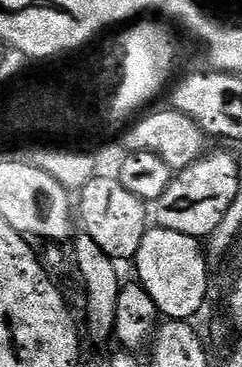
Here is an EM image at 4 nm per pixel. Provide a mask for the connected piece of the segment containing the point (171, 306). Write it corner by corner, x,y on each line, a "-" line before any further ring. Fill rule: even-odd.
159,226
144,232
134,261
137,281
147,289
159,313
171,320
188,320
208,300
207,253
203,243
192,235

